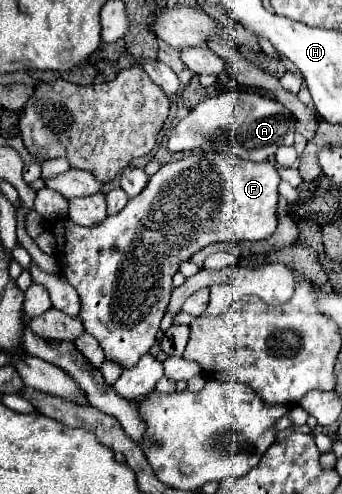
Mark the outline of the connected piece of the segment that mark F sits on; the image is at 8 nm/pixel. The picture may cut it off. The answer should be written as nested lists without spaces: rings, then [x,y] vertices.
[[[194,152],[188,158],[176,160],[176,162],[168,162],[164,164],[148,182],[148,186],[140,192],[140,196],[130,198],[126,208],[120,210],[118,214],[108,216],[102,224],[86,228],[80,224],[74,224],[70,218],[58,218],[50,224],[50,232],[56,238],[56,252],[58,252],[58,260],[62,266],[62,274],[64,278],[76,288],[80,300],[82,300],[82,310],[80,310],[80,318],[84,322],[84,328],[88,334],[92,334],[108,360],[114,360],[118,364],[122,364],[124,368],[130,368],[132,364],[136,364],[136,360],[140,360],[140,356],[144,352],[148,352],[154,346],[154,336],[160,330],[160,320],[166,312],[166,306],[170,302],[170,294],[172,294],[172,276],[178,272],[178,266],[186,260],[192,258],[194,252],[202,250],[204,246],[210,246],[214,242],[256,242],[256,240],[266,240],[276,232],[278,226],[278,218],[276,218],[276,206],[278,206],[278,184],[280,184],[280,174],[276,170],[276,166],[268,160],[264,162],[250,162],[250,160],[242,160],[242,158],[224,158],[218,152]]]

